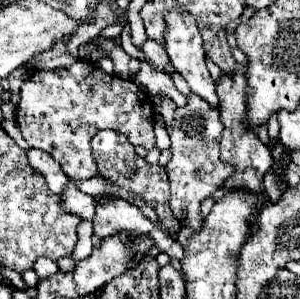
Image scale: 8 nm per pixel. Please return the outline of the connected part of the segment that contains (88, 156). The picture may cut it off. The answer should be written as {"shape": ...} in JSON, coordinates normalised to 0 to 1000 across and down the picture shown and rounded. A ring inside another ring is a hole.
{"shape":[[[260,201],[227,227],[193,234],[113,234],[100,261],[67,294],[67,348],[53,361],[53,415],[73,435],[80,468],[100,495],[127,495],[160,508],[220,575],[233,602],[280,602],[320,582],[320,542],[307,528],[300,468],[333,435],[387,435],[407,441],[447,488],[480,488],[487,502],[513,495],[513,355],[507,334],[460,301],[440,268],[413,268],[393,254],[367,254],[333,227],[307,221],[307,207]]]}

